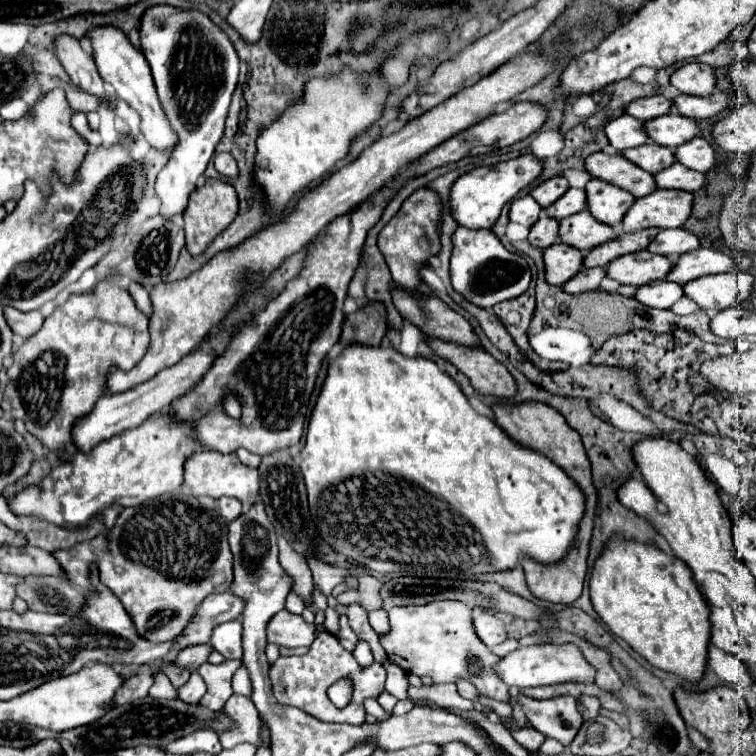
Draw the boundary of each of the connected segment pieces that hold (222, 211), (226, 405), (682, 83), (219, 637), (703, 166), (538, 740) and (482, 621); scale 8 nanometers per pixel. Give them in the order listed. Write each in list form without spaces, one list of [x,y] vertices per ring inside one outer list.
[[[206,180],[204,186],[196,188],[184,212],[184,232],[188,252],[192,256],[200,256],[208,248],[208,244],[236,218],[236,214],[238,214],[238,196],[232,184],[224,180]]]
[[[228,396],[228,398],[224,398],[222,408],[224,408],[224,412],[226,412],[228,416],[232,416],[232,418],[240,418],[240,402],[238,402],[236,396]]]
[[[684,64],[680,66],[672,76],[670,76],[670,84],[682,92],[682,94],[690,94],[690,96],[708,96],[714,90],[714,68],[708,64]]]
[[[232,620],[216,626],[210,636],[210,646],[224,658],[242,658],[242,622]]]
[[[700,136],[680,144],[676,148],[674,156],[676,156],[676,160],[680,164],[684,164],[684,166],[688,166],[688,168],[692,168],[696,172],[702,172],[702,174],[708,172],[714,166],[714,162],[716,162],[714,148]]]
[[[504,722],[503,724],[510,730],[512,736],[514,736],[514,740],[518,744],[522,744],[526,750],[538,750],[540,744],[544,742],[544,736],[540,736],[538,730],[534,730],[534,728],[516,728],[514,730],[508,722]]]
[[[474,612],[472,614],[472,626],[476,630],[476,636],[488,646],[496,646],[500,642],[504,642],[508,636],[506,636],[506,630],[504,630],[504,624],[496,618],[496,616],[490,616],[490,614],[482,614],[482,612]]]

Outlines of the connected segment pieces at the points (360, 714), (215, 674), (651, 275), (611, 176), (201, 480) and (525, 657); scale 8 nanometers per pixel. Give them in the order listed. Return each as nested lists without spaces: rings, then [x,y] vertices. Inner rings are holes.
[[[320,632],[304,656],[278,658],[274,664],[270,664],[270,680],[272,680],[274,696],[280,704],[296,706],[322,722],[346,722],[352,726],[360,726],[366,718],[362,702],[366,698],[378,698],[378,694],[384,692],[386,672],[384,672],[382,664],[378,664],[378,662],[374,662],[370,668],[360,668],[356,658],[348,650],[342,648],[342,644],[338,642],[336,636],[332,636],[328,632]],[[338,678],[352,678],[352,682],[354,682],[352,702],[342,710],[336,708],[326,696],[326,688],[332,686],[332,682],[336,682]]]
[[[224,660],[222,664],[202,664],[198,668],[198,672],[202,674],[208,690],[206,694],[202,696],[200,704],[202,706],[210,706],[212,710],[222,710],[224,708],[224,702],[232,696],[232,688],[230,688],[230,682],[232,682],[232,676],[234,672],[240,668],[240,660]]]
[[[640,250],[636,254],[626,254],[624,258],[616,258],[606,268],[606,276],[630,286],[644,286],[654,280],[662,280],[672,268],[668,258],[658,254],[650,254],[648,250]]]
[[[596,152],[586,158],[584,168],[592,178],[612,182],[614,186],[632,192],[636,198],[648,196],[650,192],[656,190],[654,176],[648,174],[646,170],[640,170],[632,162],[626,162],[620,154]]]
[[[200,450],[190,456],[184,464],[184,484],[190,488],[192,496],[232,496],[238,498],[242,504],[256,502],[260,490],[260,472],[258,468],[244,466],[236,454],[216,454],[216,450]]]
[[[538,644],[538,646],[524,646],[518,648],[494,666],[496,674],[504,678],[504,684],[516,688],[532,688],[532,686],[548,686],[548,684],[562,684],[562,682],[582,682],[592,684],[596,670],[584,660],[582,652],[574,644]]]

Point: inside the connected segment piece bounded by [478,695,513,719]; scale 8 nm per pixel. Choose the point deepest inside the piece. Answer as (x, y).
(504, 710)

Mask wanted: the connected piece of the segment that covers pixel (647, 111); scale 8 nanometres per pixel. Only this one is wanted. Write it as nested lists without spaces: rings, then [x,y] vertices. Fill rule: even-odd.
[[[656,94],[656,96],[632,100],[626,106],[626,114],[634,116],[638,120],[652,120],[652,118],[658,118],[662,114],[668,114],[670,108],[672,108],[672,100],[662,96],[662,94]]]

